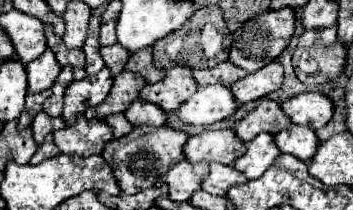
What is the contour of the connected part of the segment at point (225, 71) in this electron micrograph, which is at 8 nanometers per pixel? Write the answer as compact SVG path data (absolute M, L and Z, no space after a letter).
M223 61L219 63L217 67L213 69L207 69L207 71L201 71L201 69L195 69L193 71L193 77L199 85L207 85L207 83L221 83L221 85L231 85L239 79L243 79L247 75L247 71L243 71L241 67L229 63L229 61Z

